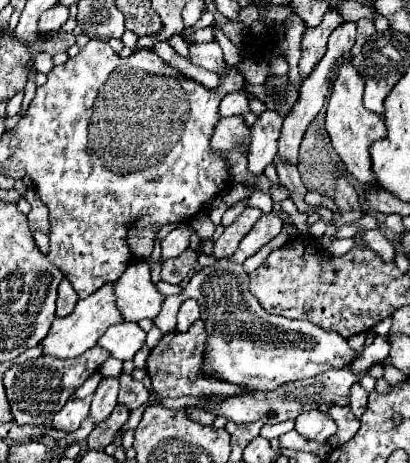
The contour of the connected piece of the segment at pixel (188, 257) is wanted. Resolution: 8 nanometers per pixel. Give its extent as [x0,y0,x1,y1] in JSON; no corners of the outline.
[162,248,198,284]

